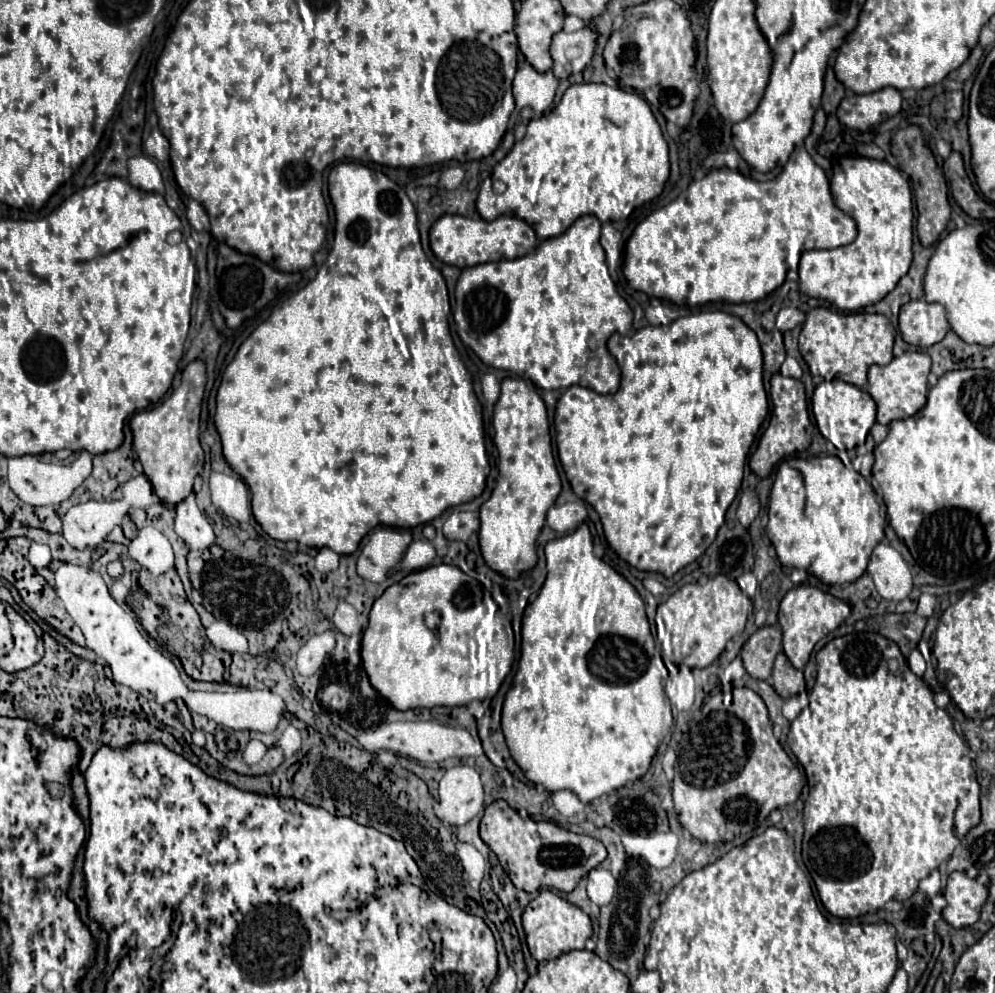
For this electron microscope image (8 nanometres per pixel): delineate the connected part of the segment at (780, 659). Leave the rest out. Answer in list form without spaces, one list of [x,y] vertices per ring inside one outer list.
[[[778,654],[776,656],[776,662],[774,662],[774,672],[772,672],[772,686],[776,690],[778,696],[782,698],[790,698],[790,696],[796,696],[800,686],[804,686],[804,680],[802,680],[802,672],[796,670],[786,654]]]

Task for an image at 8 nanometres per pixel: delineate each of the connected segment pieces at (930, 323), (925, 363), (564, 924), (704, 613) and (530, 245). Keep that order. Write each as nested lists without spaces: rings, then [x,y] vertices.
[[[924,298],[910,300],[900,308],[898,326],[904,342],[928,348],[940,342],[948,332],[946,308],[942,304],[928,304]]]
[[[904,352],[886,366],[874,364],[868,370],[868,394],[878,406],[878,422],[888,426],[894,420],[906,420],[924,408],[928,396],[928,376],[930,356],[924,352]]]
[[[542,890],[526,908],[522,914],[522,926],[526,932],[526,942],[530,948],[530,954],[536,960],[552,960],[560,954],[566,954],[570,950],[582,950],[586,940],[592,936],[592,922],[586,912],[582,912],[578,906],[562,900],[550,890]]]
[[[714,576],[709,578],[704,584],[690,583],[676,590],[664,604],[660,604],[657,609],[655,623],[657,628],[657,640],[661,644],[661,655],[663,662],[665,659],[671,660],[679,670],[679,666],[684,663],[690,668],[706,668],[710,666],[724,650],[726,642],[734,638],[736,634],[744,632],[746,620],[752,614],[752,600],[740,590],[736,580],[728,576]]]
[[[446,214],[438,218],[430,228],[430,248],[438,260],[454,264],[458,268],[468,268],[482,262],[498,262],[504,258],[526,256],[536,248],[536,234],[530,224],[514,216],[500,216],[498,220],[486,222],[458,214]]]

